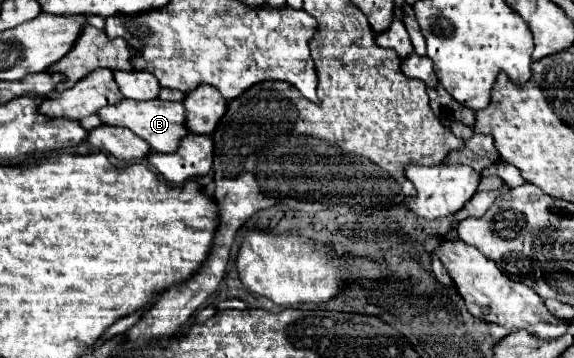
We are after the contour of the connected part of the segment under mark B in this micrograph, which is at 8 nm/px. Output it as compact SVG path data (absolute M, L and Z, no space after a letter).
M123 98L117 106L107 106L105 110L99 110L97 116L103 124L109 126L125 126L133 134L141 136L155 152L175 152L179 146L179 140L187 134L185 130L185 108L181 102L165 102L165 100L149 100L149 102L133 102L129 98Z

